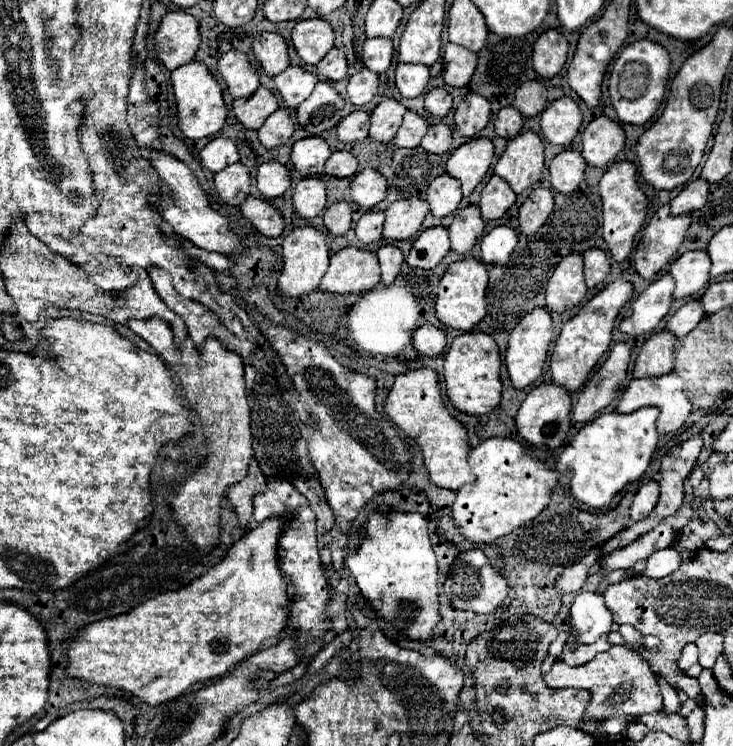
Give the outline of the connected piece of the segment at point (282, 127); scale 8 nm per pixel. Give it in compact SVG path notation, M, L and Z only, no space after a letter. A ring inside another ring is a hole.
M285 108L275 110L265 124L259 128L259 140L267 148L275 148L285 144L295 132L295 122L291 120L291 114Z

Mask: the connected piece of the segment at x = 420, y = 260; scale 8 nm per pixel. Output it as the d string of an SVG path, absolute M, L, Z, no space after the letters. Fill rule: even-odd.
M433 226L433 228L423 230L417 236L417 240L409 252L407 264L413 268L431 270L445 258L445 254L449 250L451 250L451 246L449 246L447 228L445 226Z

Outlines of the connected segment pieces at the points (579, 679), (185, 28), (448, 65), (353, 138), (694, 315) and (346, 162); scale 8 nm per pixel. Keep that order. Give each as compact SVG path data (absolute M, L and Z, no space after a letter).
M611 646L607 652L597 654L591 662L583 666L567 666L563 660L557 660L551 670L543 676L549 688L583 688L593 694L593 704L589 714L593 720L607 720L619 714L649 714L663 708L661 690L657 678L649 664L637 656L627 646Z
M169 12L157 30L155 36L159 60L175 70L195 58L199 48L199 20L187 12Z
M447 44L443 54L443 78L449 86L467 86L477 66L477 54L463 46Z
M357 110L351 112L349 116L345 116L339 126L337 126L337 136L341 142L357 142L357 140L365 140L365 136L369 136L369 112Z
M691 300L687 304L683 304L669 320L667 320L667 330L671 330L677 338L687 336L699 322L701 316L705 316L701 302L699 300Z
M333 152L331 158L325 164L325 172L329 176L337 176L337 178L345 178L345 176L353 176L357 174L357 160L351 152Z

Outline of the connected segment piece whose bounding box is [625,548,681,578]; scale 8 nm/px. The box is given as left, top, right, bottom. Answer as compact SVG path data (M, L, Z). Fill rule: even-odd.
M665 548L665 550L657 550L647 558L647 566L643 572L635 572L635 570L625 570L625 578L633 578L637 574L641 576L649 576L649 578L663 578L669 576L671 572L675 572L681 564L681 554L675 548Z

